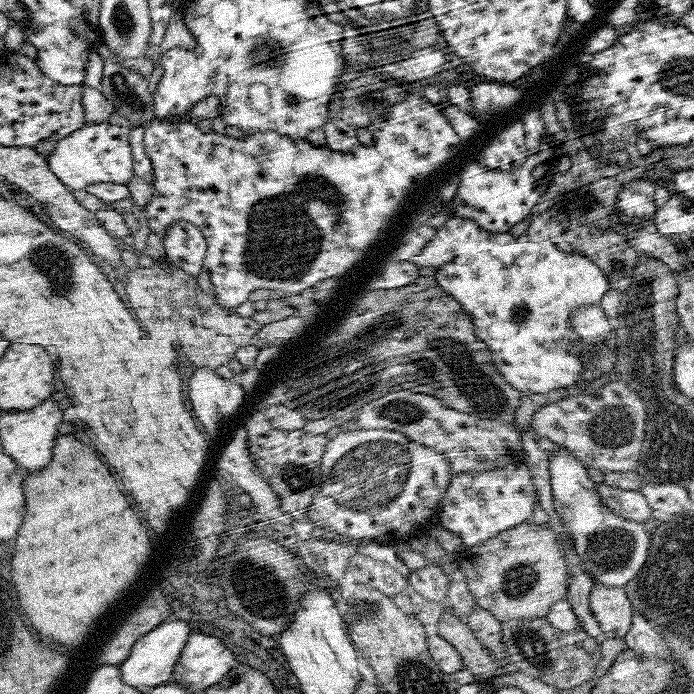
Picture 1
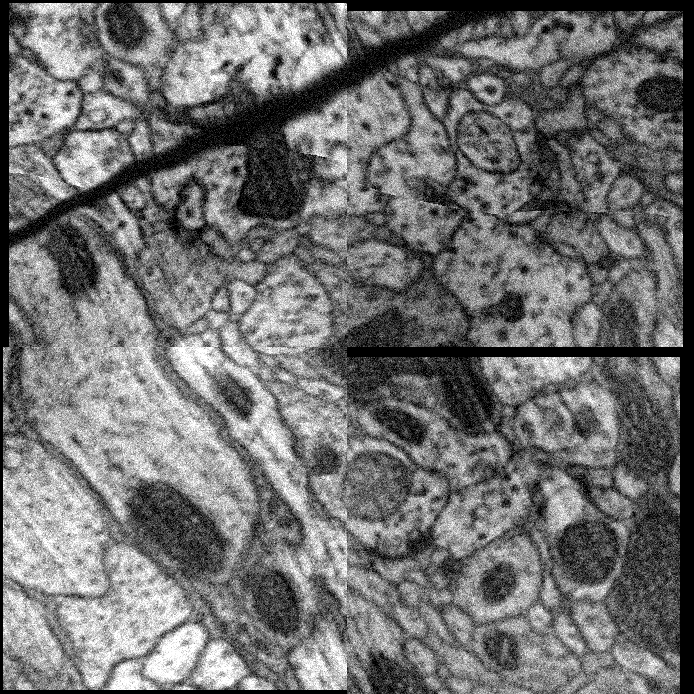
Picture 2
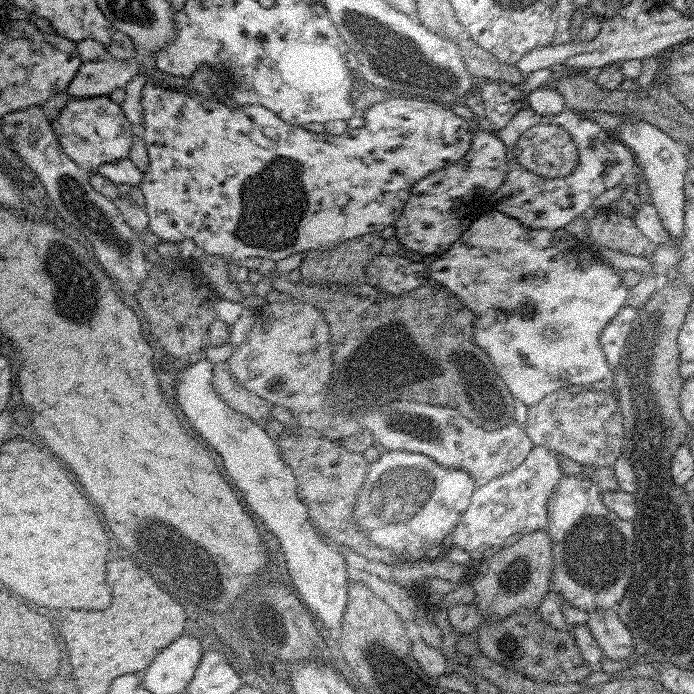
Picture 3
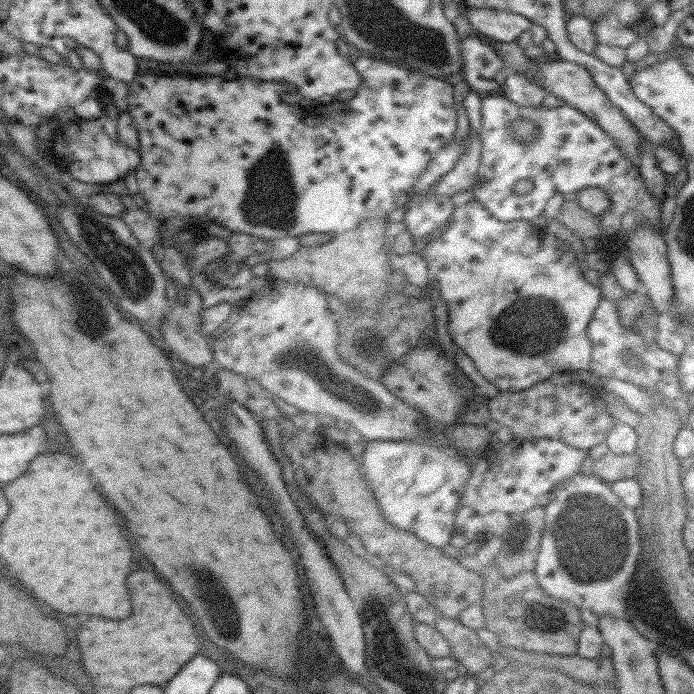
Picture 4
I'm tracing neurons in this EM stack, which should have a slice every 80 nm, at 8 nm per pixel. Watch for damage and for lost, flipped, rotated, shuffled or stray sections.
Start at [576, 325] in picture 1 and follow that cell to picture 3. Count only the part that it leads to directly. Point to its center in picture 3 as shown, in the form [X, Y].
[614, 337]

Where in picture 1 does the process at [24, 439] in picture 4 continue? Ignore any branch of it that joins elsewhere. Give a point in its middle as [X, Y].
[32, 440]

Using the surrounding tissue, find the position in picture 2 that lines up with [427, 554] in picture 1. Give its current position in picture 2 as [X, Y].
[412, 567]

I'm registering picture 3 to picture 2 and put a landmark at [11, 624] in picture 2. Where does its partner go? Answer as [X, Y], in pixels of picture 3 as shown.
[8, 640]

